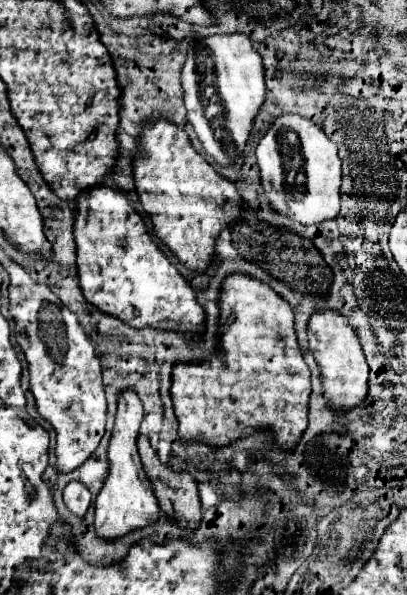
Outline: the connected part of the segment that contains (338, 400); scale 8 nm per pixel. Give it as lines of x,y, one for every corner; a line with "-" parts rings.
316,310
308,320
310,350
320,366
324,396
336,410
354,408
368,392
368,364
358,340
356,330
348,324
348,318
338,310

